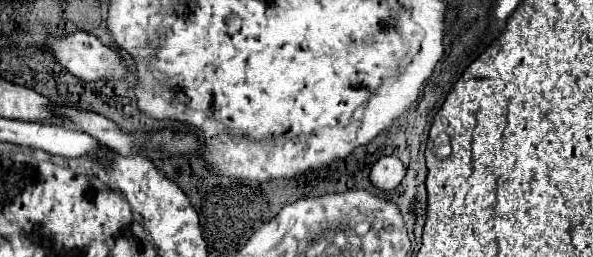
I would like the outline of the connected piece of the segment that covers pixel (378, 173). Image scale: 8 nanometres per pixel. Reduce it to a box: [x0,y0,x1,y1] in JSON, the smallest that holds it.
[370,157,404,191]

